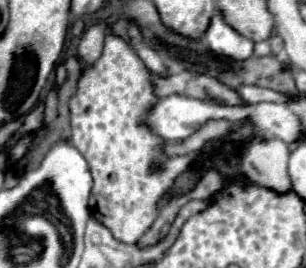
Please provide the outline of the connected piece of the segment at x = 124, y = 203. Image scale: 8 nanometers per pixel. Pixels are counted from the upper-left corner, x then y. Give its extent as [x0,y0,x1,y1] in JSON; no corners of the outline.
[70,34,190,244]

